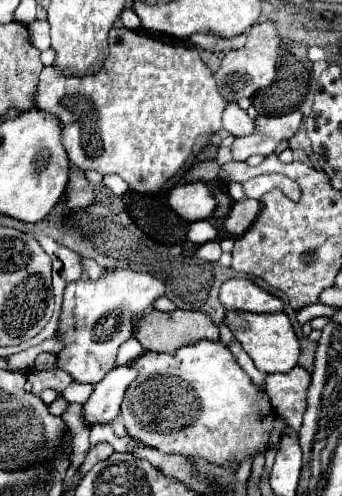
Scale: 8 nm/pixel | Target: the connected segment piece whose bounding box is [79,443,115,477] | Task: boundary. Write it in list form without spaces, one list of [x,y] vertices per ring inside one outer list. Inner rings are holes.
[[[97,443],[95,447],[91,447],[89,453],[87,453],[87,457],[85,457],[85,461],[83,461],[81,467],[79,467],[79,475],[85,477],[85,473],[89,473],[89,469],[91,469],[95,463],[107,459],[109,455],[113,455],[113,451],[115,451],[115,449],[113,449],[109,443]]]

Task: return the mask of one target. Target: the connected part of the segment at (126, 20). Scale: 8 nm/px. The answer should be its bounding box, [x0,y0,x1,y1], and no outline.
[121,9,141,31]

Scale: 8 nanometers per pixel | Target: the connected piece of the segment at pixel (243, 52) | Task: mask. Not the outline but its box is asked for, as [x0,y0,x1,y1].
[215,23,281,101]

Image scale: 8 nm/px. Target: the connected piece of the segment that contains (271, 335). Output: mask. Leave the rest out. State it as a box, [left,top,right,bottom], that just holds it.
[227,311,299,373]

